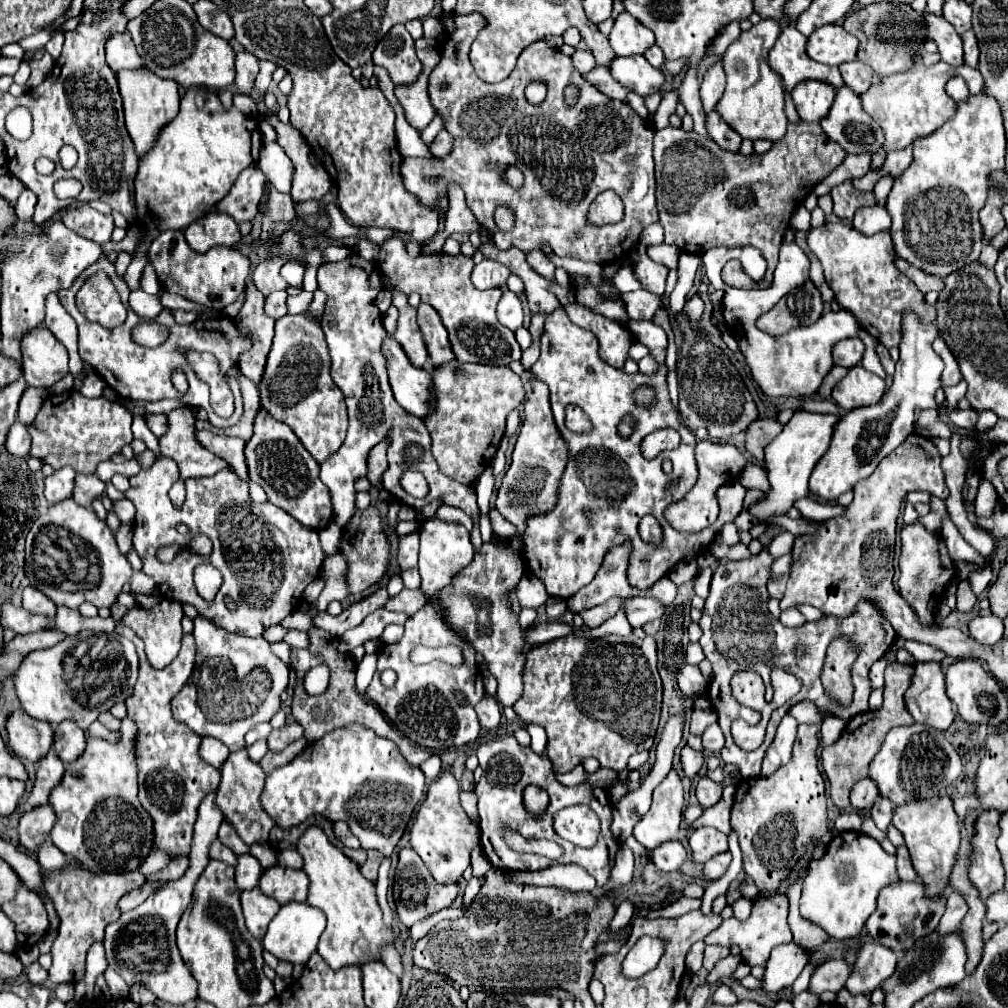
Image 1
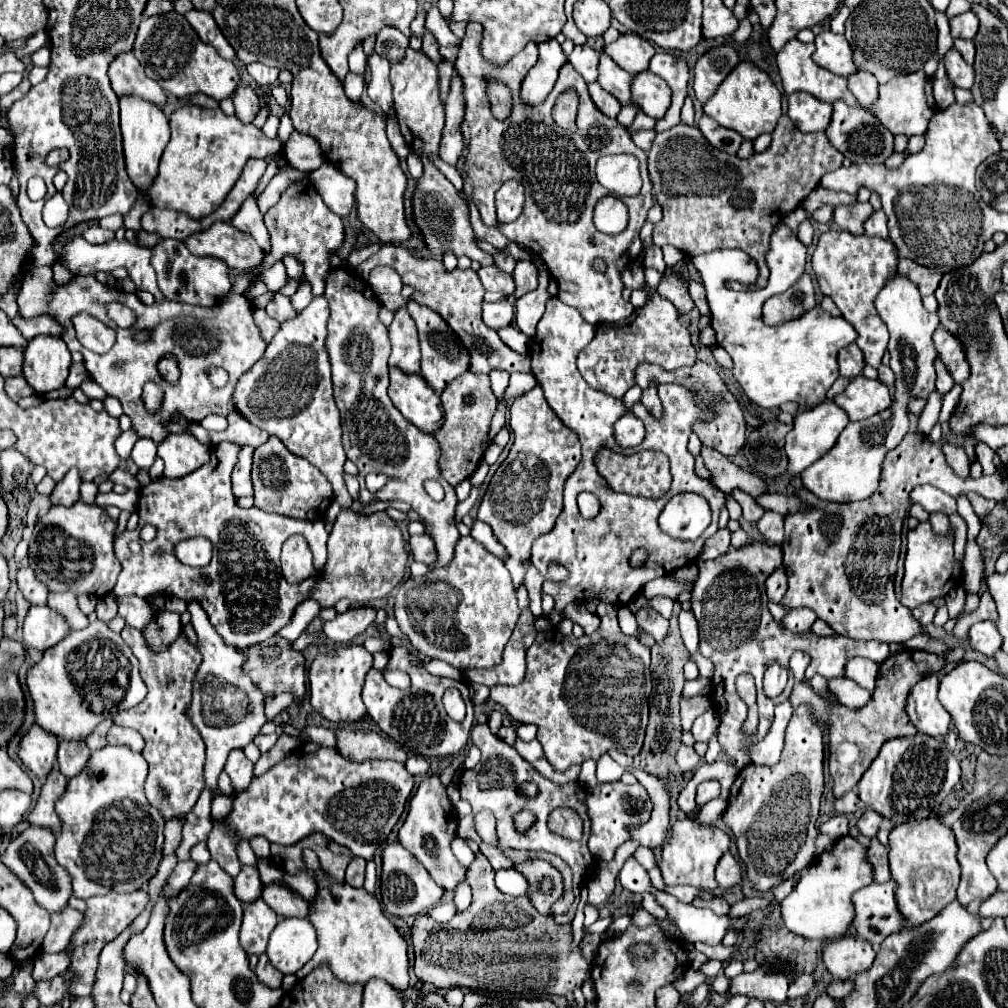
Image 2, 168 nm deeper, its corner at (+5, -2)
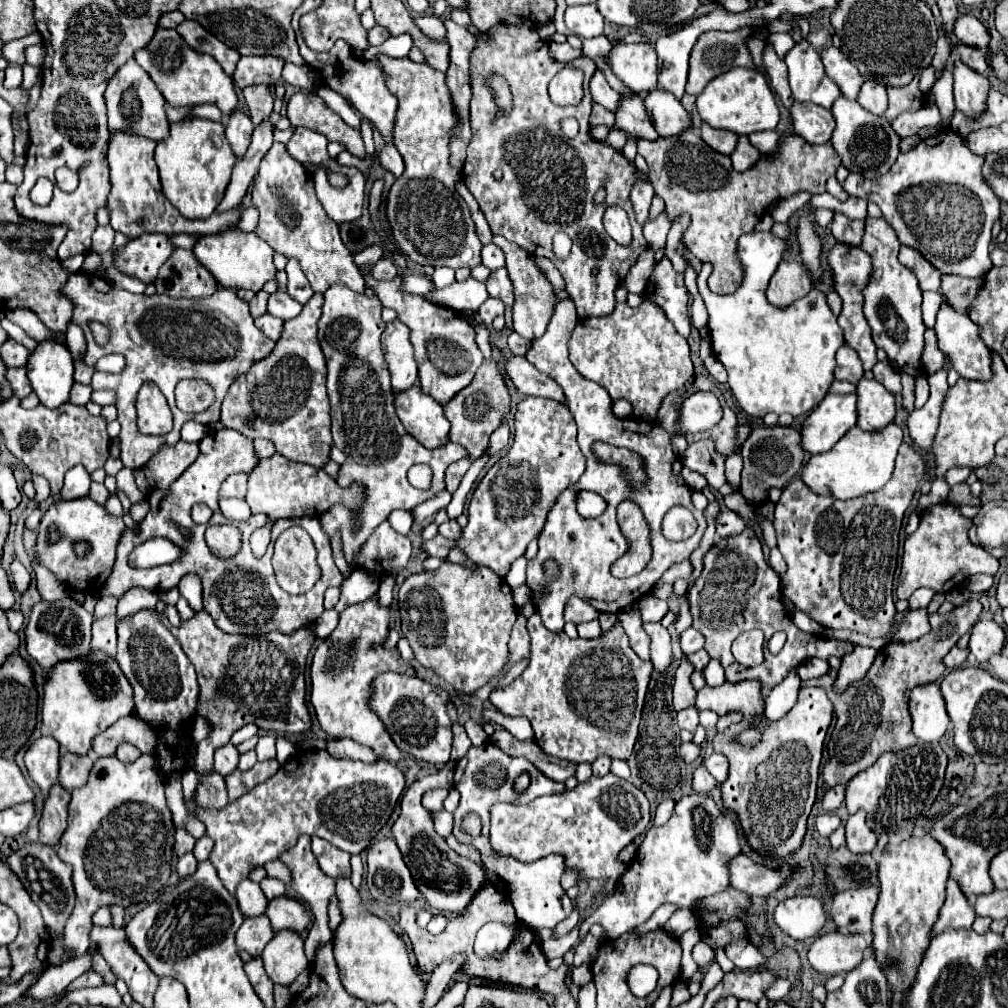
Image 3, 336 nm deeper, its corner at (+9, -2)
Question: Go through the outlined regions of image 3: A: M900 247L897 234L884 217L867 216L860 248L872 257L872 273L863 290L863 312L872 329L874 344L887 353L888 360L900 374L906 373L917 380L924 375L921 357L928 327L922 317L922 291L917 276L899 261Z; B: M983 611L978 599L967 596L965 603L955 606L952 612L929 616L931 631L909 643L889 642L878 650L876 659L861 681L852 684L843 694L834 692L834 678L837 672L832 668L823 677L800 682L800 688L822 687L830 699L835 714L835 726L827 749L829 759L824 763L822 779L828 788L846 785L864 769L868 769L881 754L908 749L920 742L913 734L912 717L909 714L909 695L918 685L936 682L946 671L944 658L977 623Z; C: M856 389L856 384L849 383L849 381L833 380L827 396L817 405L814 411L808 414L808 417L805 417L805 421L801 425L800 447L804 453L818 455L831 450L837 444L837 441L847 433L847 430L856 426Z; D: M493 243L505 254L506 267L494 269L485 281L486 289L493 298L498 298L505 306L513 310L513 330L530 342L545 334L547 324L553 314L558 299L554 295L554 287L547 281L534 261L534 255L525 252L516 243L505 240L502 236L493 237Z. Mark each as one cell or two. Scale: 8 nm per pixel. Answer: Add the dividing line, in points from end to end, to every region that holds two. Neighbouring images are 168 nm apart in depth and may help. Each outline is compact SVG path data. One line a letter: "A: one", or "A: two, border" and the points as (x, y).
A: one
B: one
C: two, border (855, 392), (841, 394), (828, 394)
D: two, border (506, 267), (507, 276), (512, 286), (512, 307)

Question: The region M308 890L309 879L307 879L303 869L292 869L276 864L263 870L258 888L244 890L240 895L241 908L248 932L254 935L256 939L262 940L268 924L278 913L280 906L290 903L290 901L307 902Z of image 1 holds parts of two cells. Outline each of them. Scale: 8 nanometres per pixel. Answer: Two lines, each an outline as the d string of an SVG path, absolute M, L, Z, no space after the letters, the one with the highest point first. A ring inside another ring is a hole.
M276 864L263 870L258 888L281 905L290 901L307 902L309 879L303 869Z
M260 888L242 891L240 902L248 932L256 939L262 940L268 924L278 913L281 904L276 902L276 899L264 895Z

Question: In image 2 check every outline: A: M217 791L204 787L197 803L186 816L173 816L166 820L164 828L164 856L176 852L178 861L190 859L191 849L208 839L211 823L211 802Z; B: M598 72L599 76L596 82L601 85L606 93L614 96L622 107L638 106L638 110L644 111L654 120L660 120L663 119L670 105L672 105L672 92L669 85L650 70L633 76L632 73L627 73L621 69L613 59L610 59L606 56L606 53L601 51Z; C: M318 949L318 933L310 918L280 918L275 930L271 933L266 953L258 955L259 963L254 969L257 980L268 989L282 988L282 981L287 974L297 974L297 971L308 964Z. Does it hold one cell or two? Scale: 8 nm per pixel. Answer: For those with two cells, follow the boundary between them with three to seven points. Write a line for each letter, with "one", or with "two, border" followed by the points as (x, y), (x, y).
A: two, border (186, 816), (182, 826), (180, 843), (175, 849), (176, 851)
B: two, border (634, 76), (631, 84), (631, 96), (636, 105)
C: two, border (266, 953), (268, 961), (284, 975)

